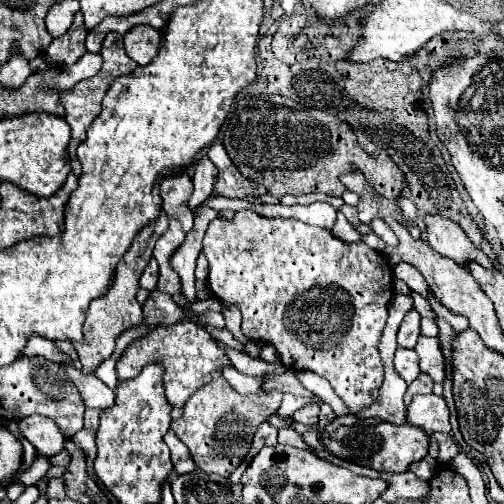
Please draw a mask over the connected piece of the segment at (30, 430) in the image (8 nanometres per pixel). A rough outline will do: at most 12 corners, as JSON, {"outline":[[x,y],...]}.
{"outline":[[28,416],[20,434],[38,450],[54,456],[64,434],[52,418]]}

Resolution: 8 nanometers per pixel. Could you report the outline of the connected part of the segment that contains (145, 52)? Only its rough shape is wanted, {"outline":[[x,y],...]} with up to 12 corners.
{"outline":[[136,26],[124,36],[126,54],[140,66],[156,56],[160,32]]}

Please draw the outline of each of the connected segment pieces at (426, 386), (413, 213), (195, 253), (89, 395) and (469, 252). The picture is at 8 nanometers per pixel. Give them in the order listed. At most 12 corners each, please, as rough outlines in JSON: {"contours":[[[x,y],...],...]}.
{"contours":[[[420,374],[406,390],[404,402],[410,404],[414,394],[432,392],[432,378]],[[406,196],[398,198],[398,206],[408,220],[418,218],[416,206]],[[200,208],[194,228],[170,258],[182,292],[197,301],[194,272],[202,236],[218,212]],[[66,366],[86,408],[114,406],[114,392],[94,374]],[[424,214],[428,244],[460,266],[472,260],[492,268],[450,218]]]}

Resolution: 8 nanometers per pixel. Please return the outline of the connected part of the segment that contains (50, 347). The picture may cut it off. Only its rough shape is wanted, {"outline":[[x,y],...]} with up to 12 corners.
{"outline":[[32,336],[24,348],[26,356],[44,356],[60,364],[70,362],[52,340]]}

